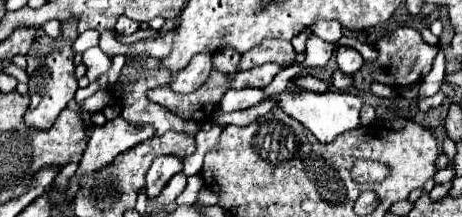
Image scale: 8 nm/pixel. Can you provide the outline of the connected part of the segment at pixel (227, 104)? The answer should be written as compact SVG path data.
M242 88L242 90L230 90L218 104L218 114L220 112L234 112L234 110L246 110L250 106L256 106L262 102L266 94L260 88Z

